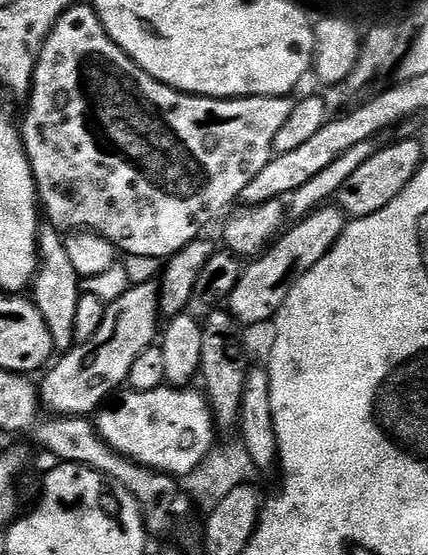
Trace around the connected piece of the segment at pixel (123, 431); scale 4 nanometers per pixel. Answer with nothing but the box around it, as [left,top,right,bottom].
[93,385,217,477]

